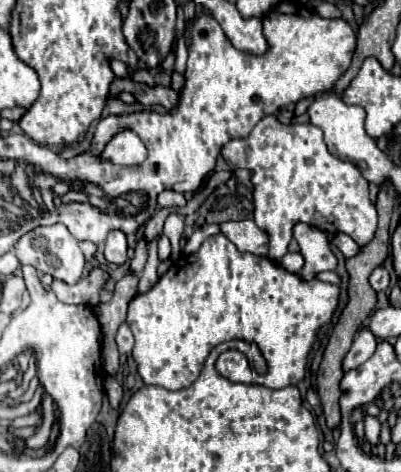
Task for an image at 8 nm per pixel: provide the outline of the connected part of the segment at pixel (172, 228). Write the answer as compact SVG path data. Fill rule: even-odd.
M171 214L171 216L165 220L163 234L171 240L171 246L173 246L171 260L177 260L177 258L179 258L179 254L181 254L179 240L181 240L181 234L183 234L183 216L181 216L181 214Z

